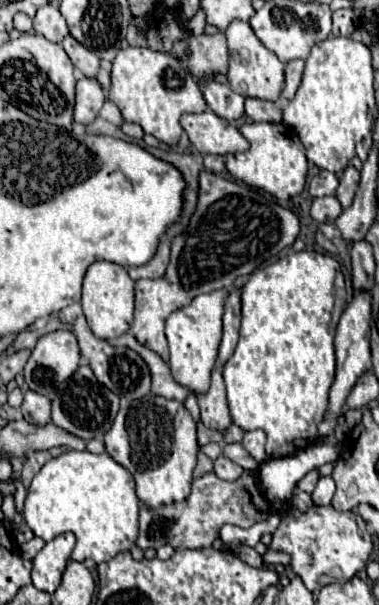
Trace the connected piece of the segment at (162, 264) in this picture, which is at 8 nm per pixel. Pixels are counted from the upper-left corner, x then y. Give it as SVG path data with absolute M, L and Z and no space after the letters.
M163 239L161 245L157 247L155 257L149 263L145 263L143 267L129 269L129 275L131 275L133 281L137 281L137 279L157 279L157 277L163 277L167 265L169 265L169 241Z

